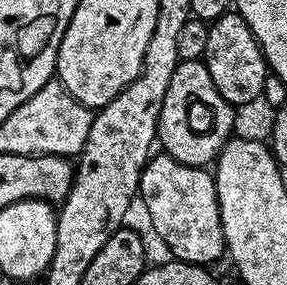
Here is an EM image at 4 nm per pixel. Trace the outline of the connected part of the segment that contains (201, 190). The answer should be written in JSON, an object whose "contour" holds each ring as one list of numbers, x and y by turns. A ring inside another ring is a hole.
{"contour":[[156,153,148,160,142,169,139,202,144,202,144,211,156,230,156,235,168,246,173,260,181,263,195,263,197,265,212,265,219,255,225,254,224,234,222,233,222,217,218,209,218,193,216,181,211,170,194,165,182,165,182,161,174,161,174,157,163,153]]}

